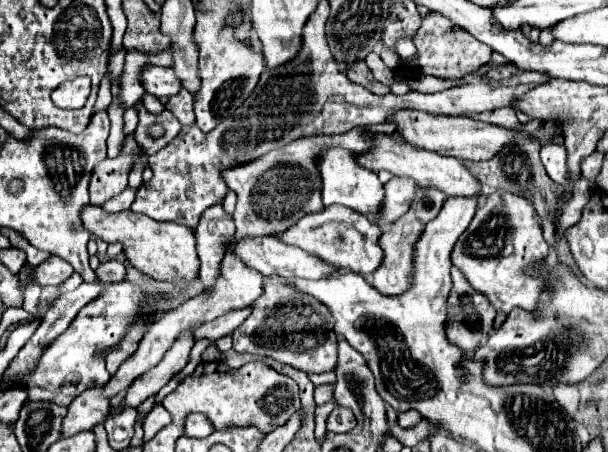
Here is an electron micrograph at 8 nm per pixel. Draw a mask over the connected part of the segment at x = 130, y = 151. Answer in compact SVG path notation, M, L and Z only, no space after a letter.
M129 134L117 158L107 158L103 164L97 164L89 184L91 204L103 204L105 200L121 194L127 188L127 176L139 152L141 148L137 146L135 136Z

